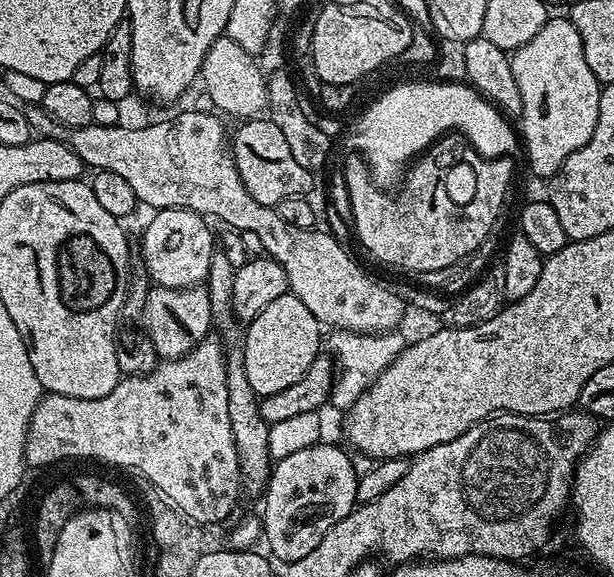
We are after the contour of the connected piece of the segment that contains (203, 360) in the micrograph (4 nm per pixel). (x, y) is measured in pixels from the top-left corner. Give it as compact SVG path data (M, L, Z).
M207 339L199 343L186 357L159 360L157 367L145 377L123 376L118 386L100 399L76 399L59 393L46 393L39 401L26 432L26 465L50 465L53 461L62 461L65 457L95 457L98 461L107 461L110 465L119 465L122 469L135 469L143 473L154 484L153 488L166 498L178 512L190 518L196 525L209 527L218 525L238 505L238 493L243 492L240 459L236 455L236 439L232 439L232 419L228 415L228 379L226 378L226 351L218 339Z

